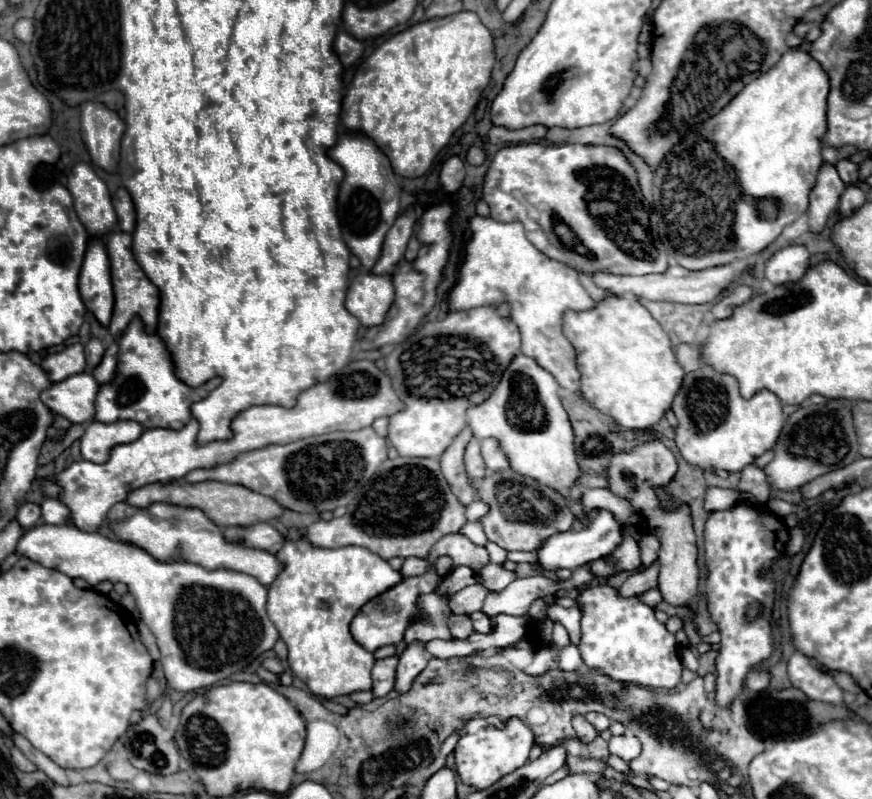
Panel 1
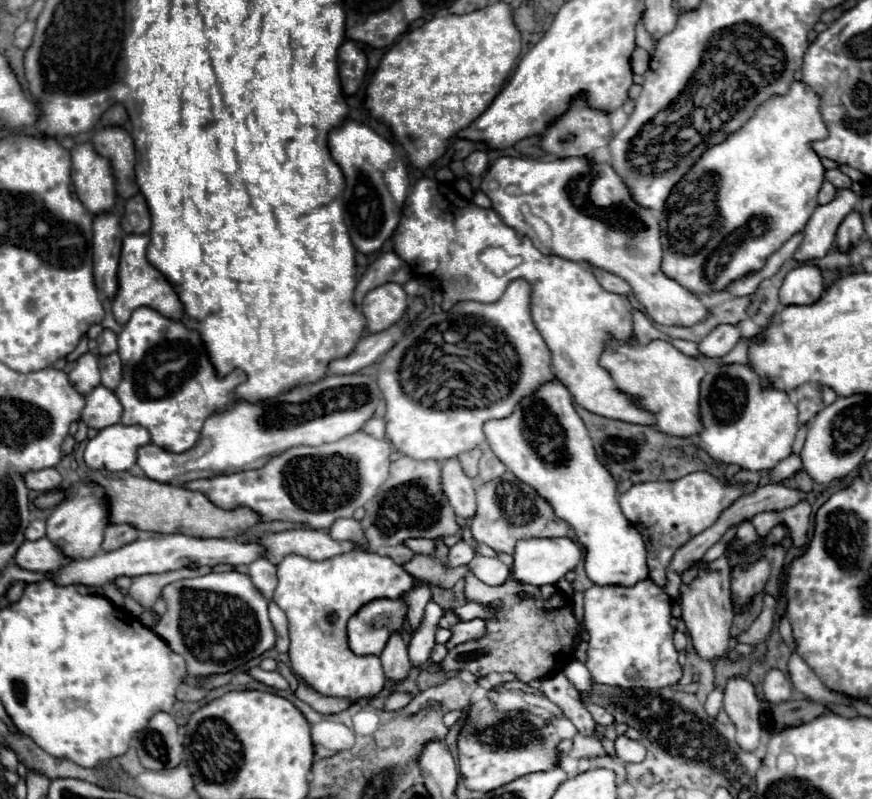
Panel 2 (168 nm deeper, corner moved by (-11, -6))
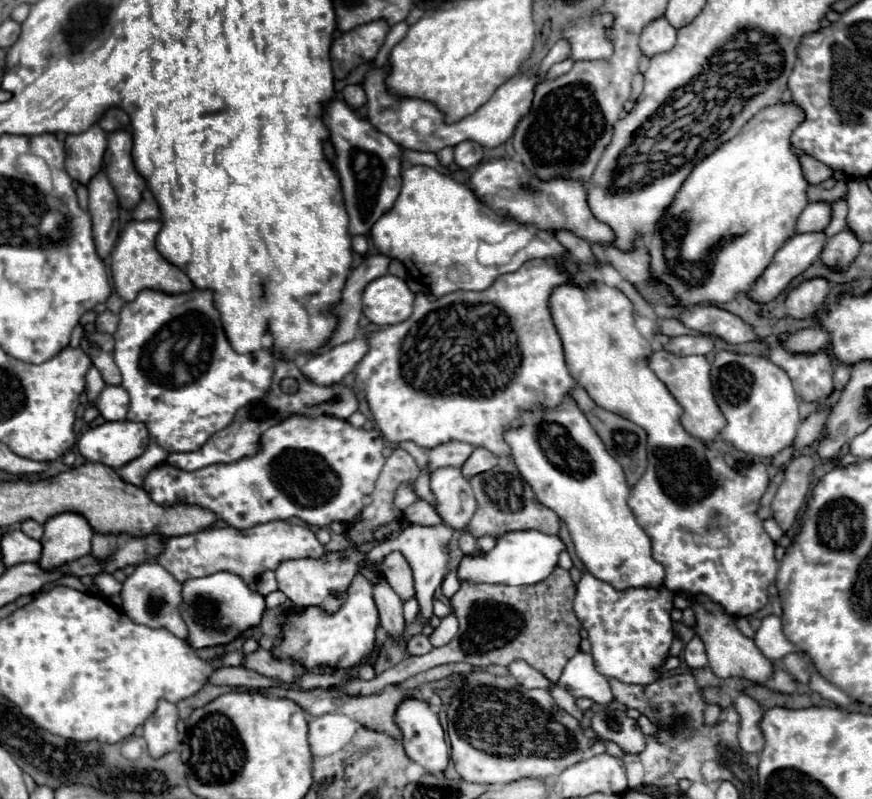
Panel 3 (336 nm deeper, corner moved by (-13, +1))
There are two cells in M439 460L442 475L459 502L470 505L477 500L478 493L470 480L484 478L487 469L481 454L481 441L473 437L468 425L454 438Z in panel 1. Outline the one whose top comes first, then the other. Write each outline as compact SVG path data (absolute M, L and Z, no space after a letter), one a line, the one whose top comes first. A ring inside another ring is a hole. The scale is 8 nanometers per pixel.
M467 425L454 438L439 459L442 475L450 485L453 494L458 497L459 502L462 502L462 505L470 505L470 503L478 499L478 493L472 487L464 461L466 446L471 439L473 439L473 433L471 433L471 428Z
M476 437L467 443L464 455L466 472L469 479L482 479L487 476L487 469L481 454L481 441Z

